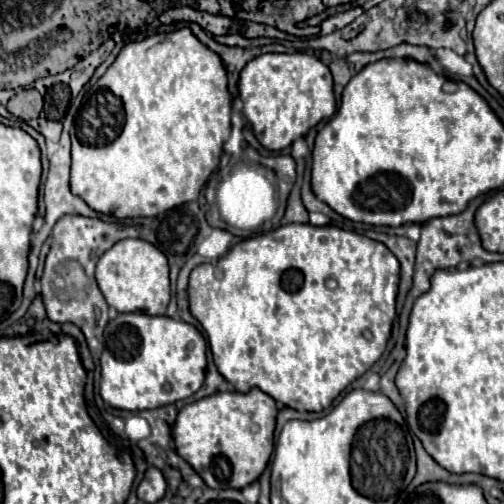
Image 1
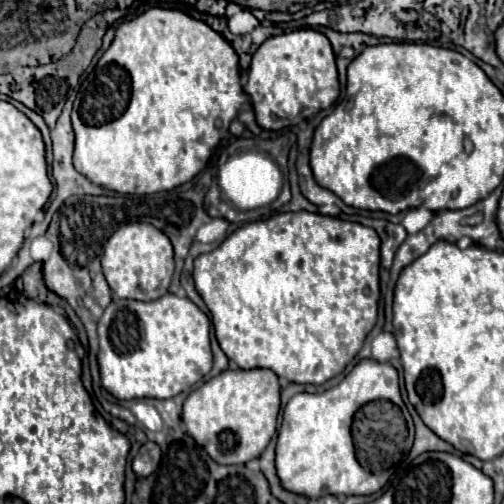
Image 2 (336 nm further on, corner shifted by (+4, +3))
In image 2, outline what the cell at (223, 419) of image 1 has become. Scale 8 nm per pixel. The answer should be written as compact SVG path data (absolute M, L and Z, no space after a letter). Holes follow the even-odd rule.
M252 368L252 370L224 370L218 376L204 382L200 388L188 394L184 400L182 420L186 422L188 434L202 446L212 460L218 464L246 464L252 458L258 458L276 432L280 412L280 384L278 376L268 368Z

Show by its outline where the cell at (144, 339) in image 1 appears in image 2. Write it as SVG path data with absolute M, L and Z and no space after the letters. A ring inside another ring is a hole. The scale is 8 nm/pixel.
M170 292L152 302L114 298L98 322L98 336L100 336L98 364L100 364L102 386L118 400L172 398L192 388L212 368L208 316L190 298L180 298Z

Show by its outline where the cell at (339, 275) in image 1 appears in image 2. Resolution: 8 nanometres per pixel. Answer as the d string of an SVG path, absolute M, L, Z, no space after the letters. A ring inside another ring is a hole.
M300 210L234 230L220 246L194 260L194 282L212 314L216 340L232 362L244 370L270 368L288 382L324 384L346 368L376 324L378 266L380 238L372 228Z

